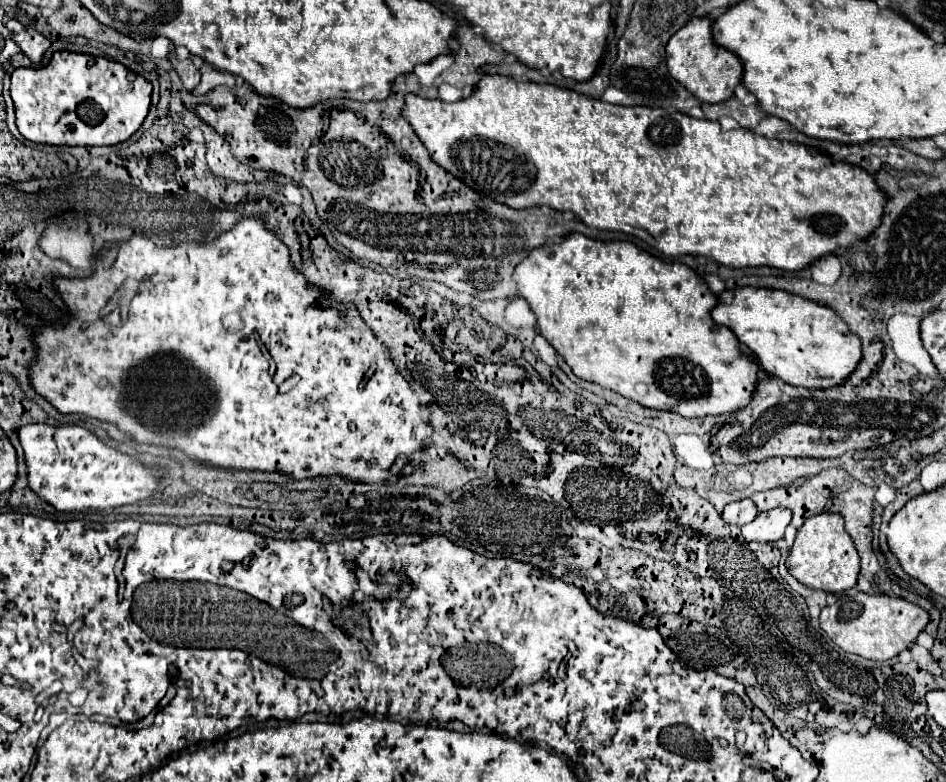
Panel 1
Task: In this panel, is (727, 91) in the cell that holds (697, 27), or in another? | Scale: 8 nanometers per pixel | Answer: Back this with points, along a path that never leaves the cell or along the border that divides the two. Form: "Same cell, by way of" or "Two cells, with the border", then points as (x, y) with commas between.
Same cell, by way of (699, 52), (724, 92)

